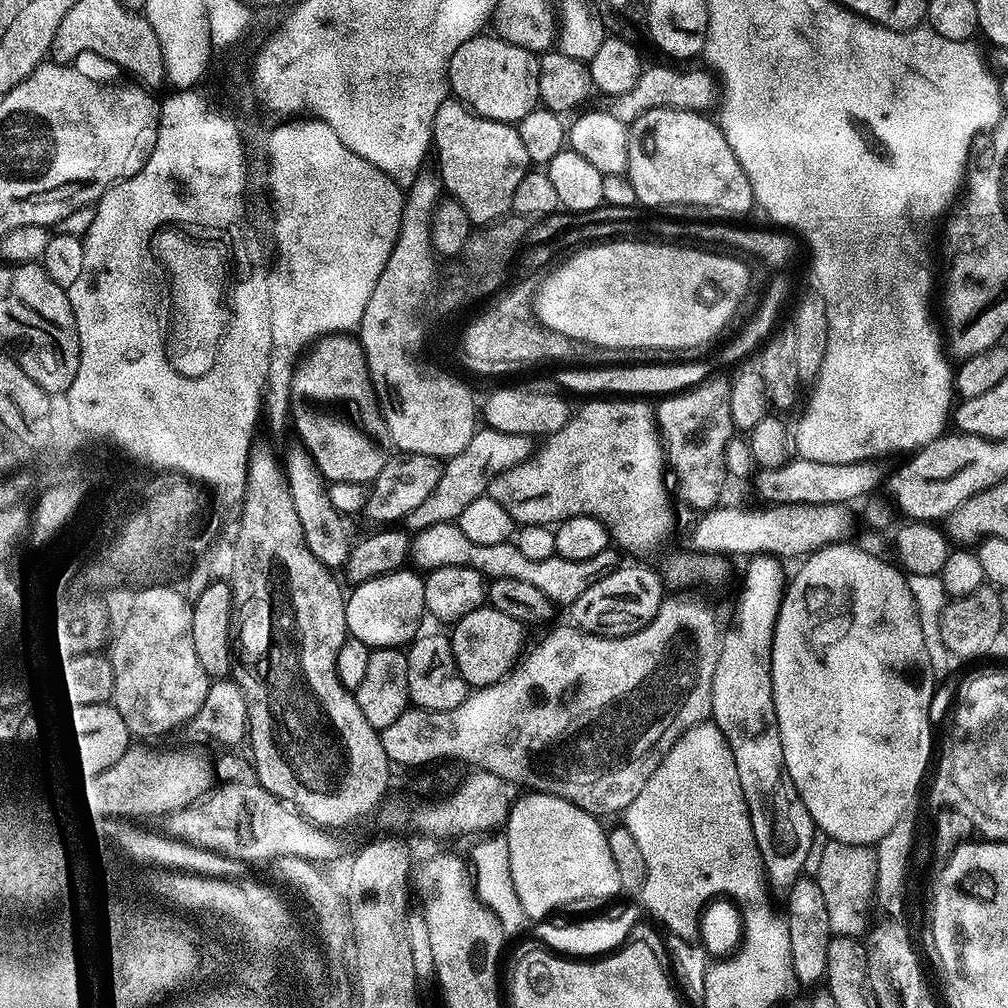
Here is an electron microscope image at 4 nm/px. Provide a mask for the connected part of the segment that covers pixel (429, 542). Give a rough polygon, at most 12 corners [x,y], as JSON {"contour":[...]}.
{"contour":[[459,523],[415,533],[417,569],[466,566],[518,578],[571,606],[622,567],[610,546],[574,562],[526,558],[514,542],[482,546]]}

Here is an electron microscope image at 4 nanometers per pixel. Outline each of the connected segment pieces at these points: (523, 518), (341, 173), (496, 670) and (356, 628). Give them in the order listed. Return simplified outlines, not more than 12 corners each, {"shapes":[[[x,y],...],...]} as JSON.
{"shapes":[[[592,398],[486,494],[517,525],[672,532],[644,398]],[[311,118],[277,123],[266,420],[359,329],[405,193]],[[478,607],[451,625],[469,689],[503,680],[525,651],[526,625]],[[401,570],[355,585],[351,639],[412,643],[425,619],[424,576]]]}

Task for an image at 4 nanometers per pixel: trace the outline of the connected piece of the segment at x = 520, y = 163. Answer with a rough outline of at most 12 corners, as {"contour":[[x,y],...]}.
{"contour":[[449,98],[432,143],[473,225],[511,209],[530,170],[515,126]]}

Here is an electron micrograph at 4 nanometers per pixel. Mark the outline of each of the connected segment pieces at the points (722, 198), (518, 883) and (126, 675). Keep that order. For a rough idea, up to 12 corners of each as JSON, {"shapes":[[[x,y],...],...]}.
{"shapes":[[[659,108],[630,125],[637,205],[754,208],[724,131]],[[549,792],[513,799],[529,921],[621,895],[608,832]],[[137,591],[110,653],[131,735],[187,725],[210,678],[191,599]]]}

